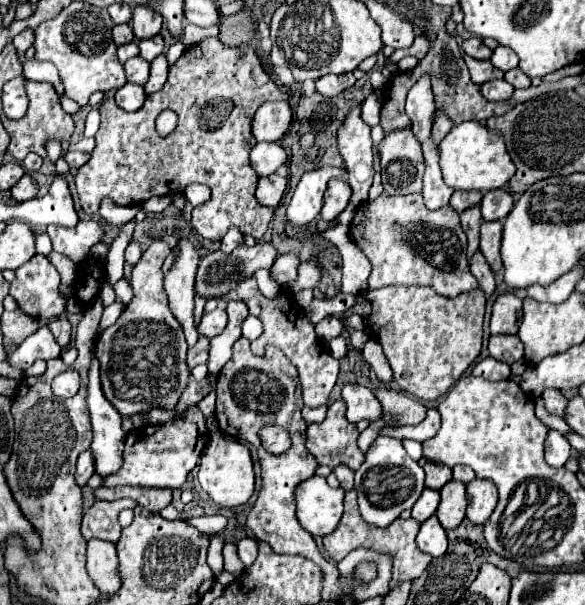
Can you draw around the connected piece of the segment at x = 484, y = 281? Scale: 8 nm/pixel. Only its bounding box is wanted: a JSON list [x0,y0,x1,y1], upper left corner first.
[470,251,494,297]

